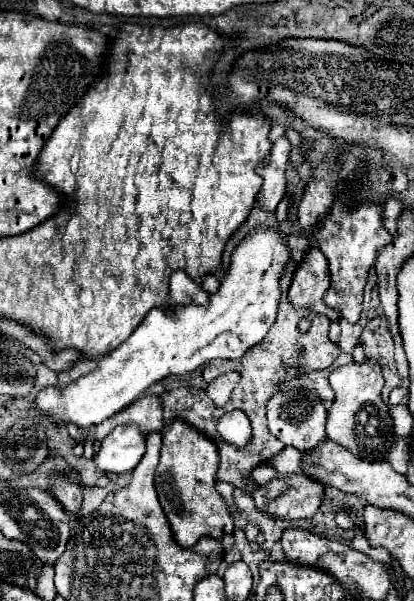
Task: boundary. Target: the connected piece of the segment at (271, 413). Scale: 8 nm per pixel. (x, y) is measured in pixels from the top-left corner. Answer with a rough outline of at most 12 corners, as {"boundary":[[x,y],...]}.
{"boundary":[[282,383],[268,401],[268,429],[310,451],[326,437],[326,407]]}

